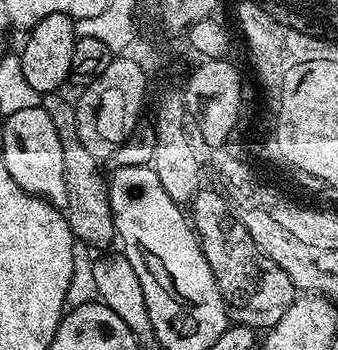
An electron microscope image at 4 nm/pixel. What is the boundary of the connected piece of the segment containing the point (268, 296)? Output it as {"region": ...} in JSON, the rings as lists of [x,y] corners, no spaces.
{"region":[[[200,188],[189,203],[189,221],[203,249],[205,260],[217,280],[221,300],[227,309],[228,319],[236,326],[247,326],[256,332],[266,332],[289,312],[297,291],[293,280],[280,266],[259,251],[250,239],[244,223],[229,209],[229,202],[218,189]]]}

